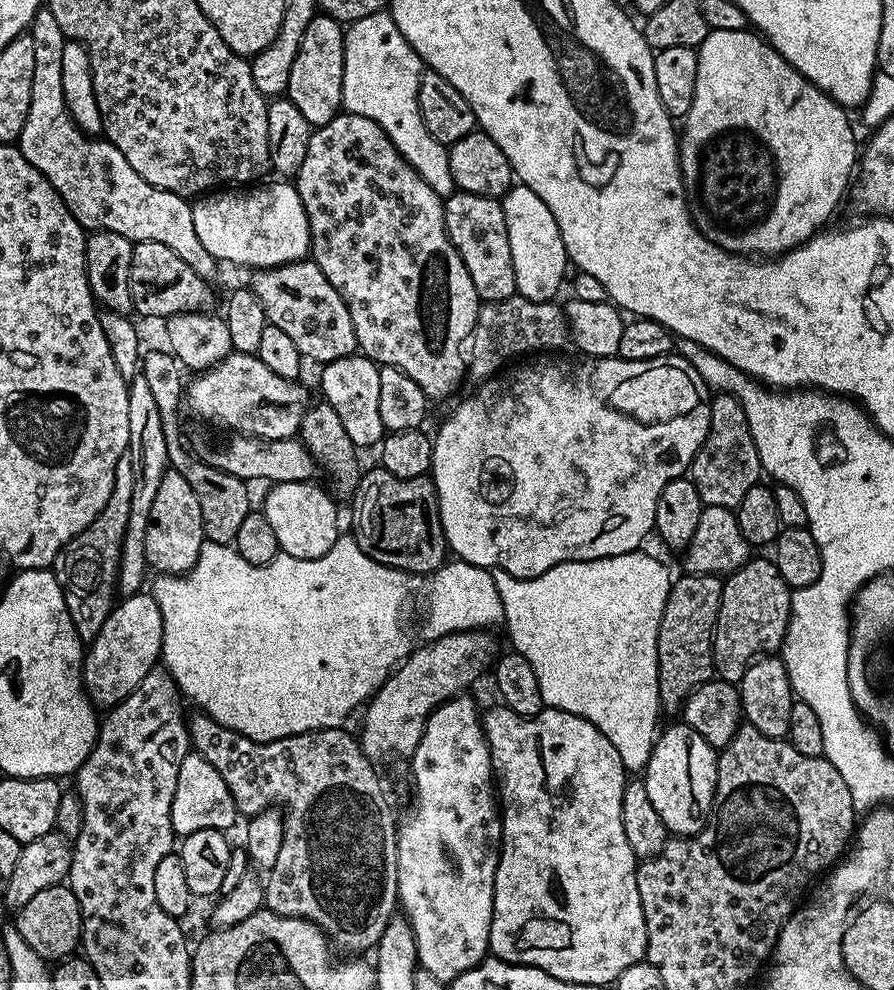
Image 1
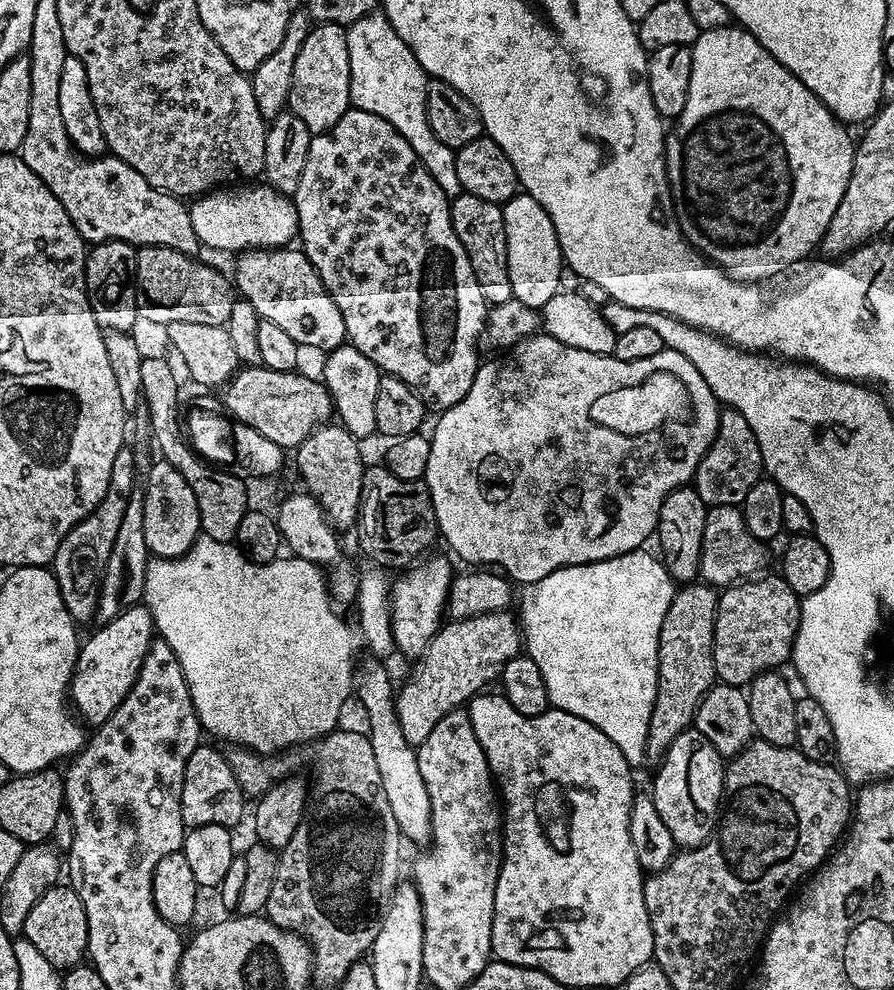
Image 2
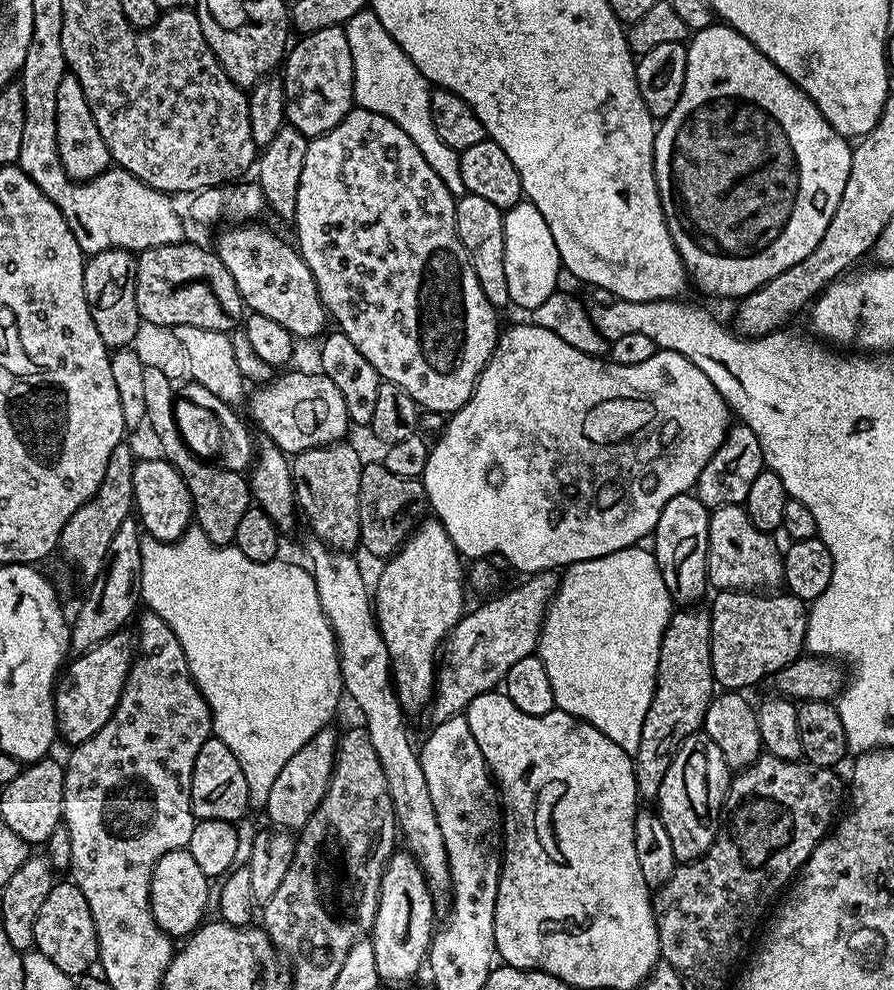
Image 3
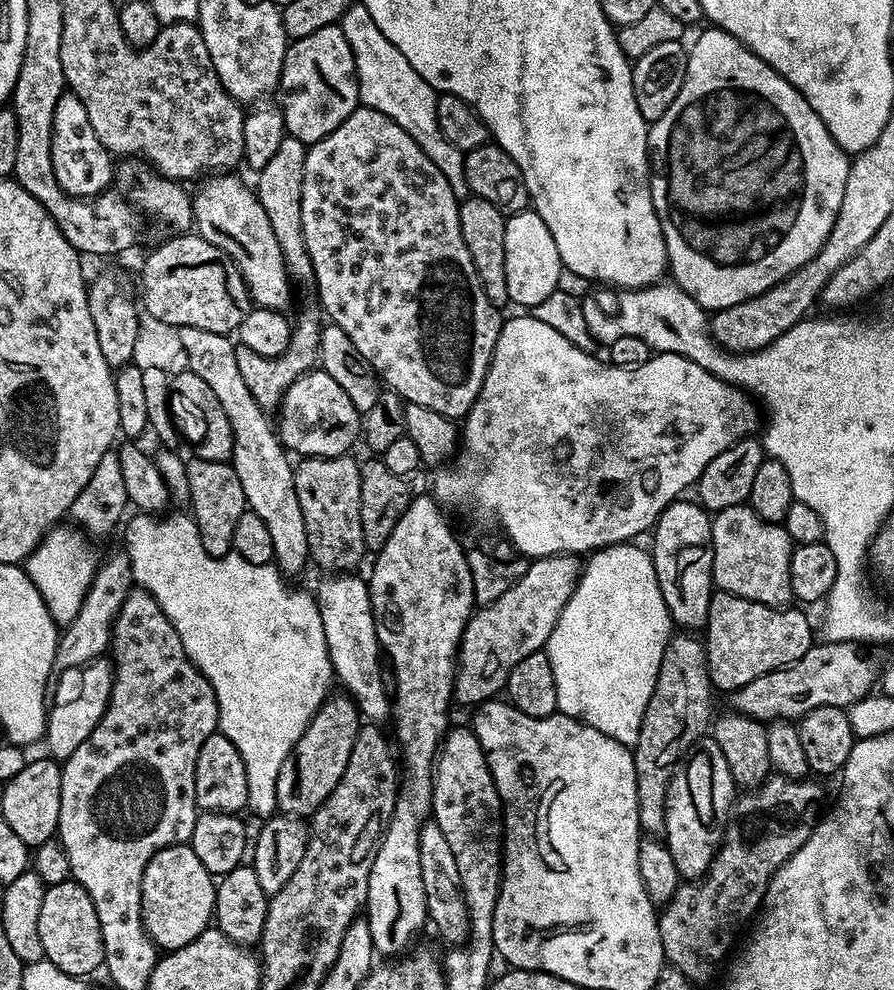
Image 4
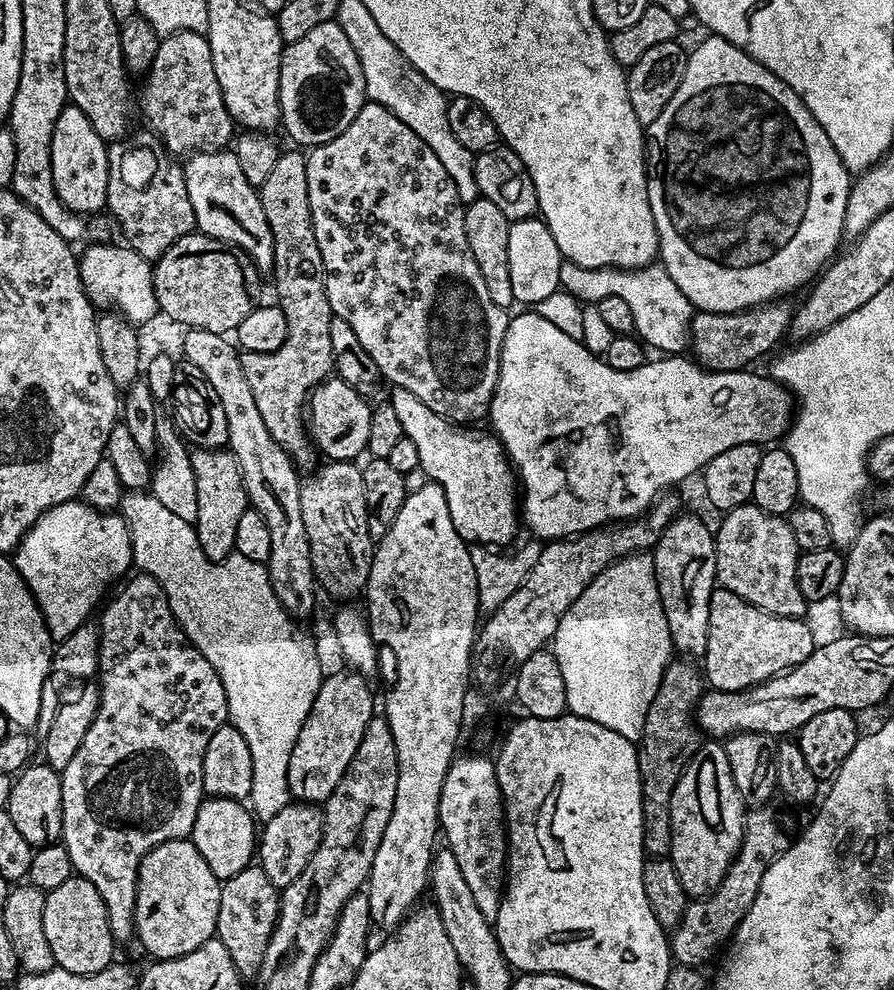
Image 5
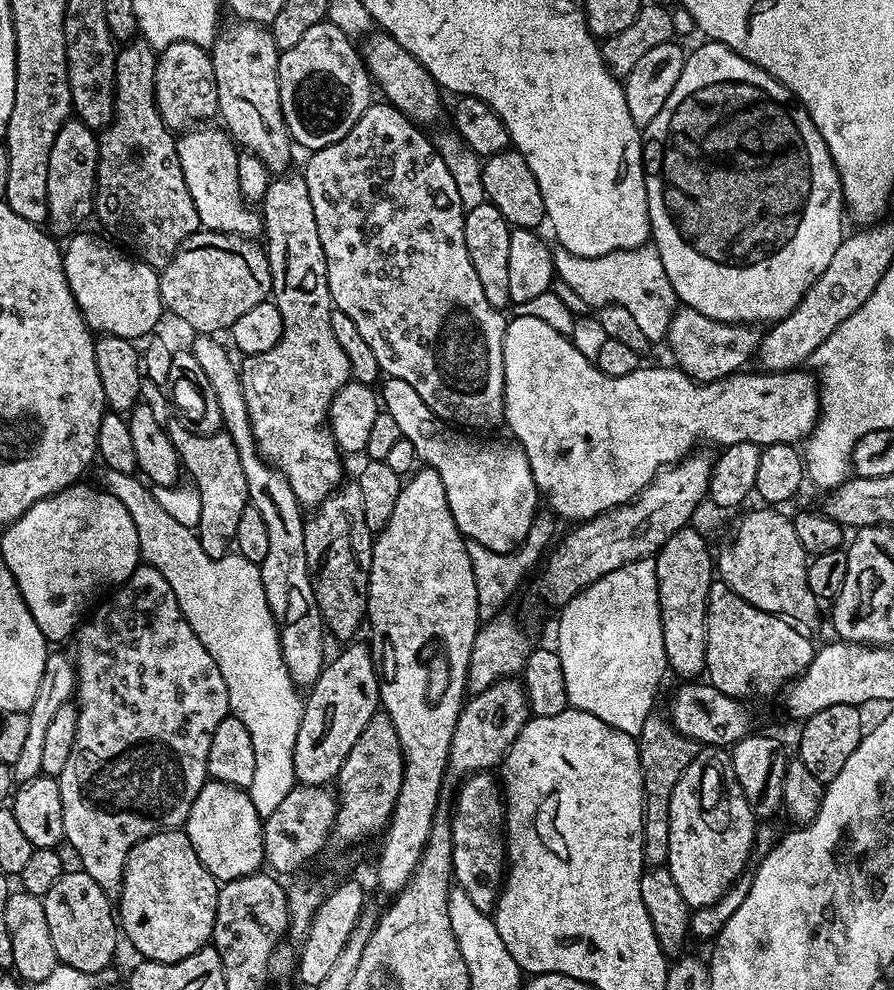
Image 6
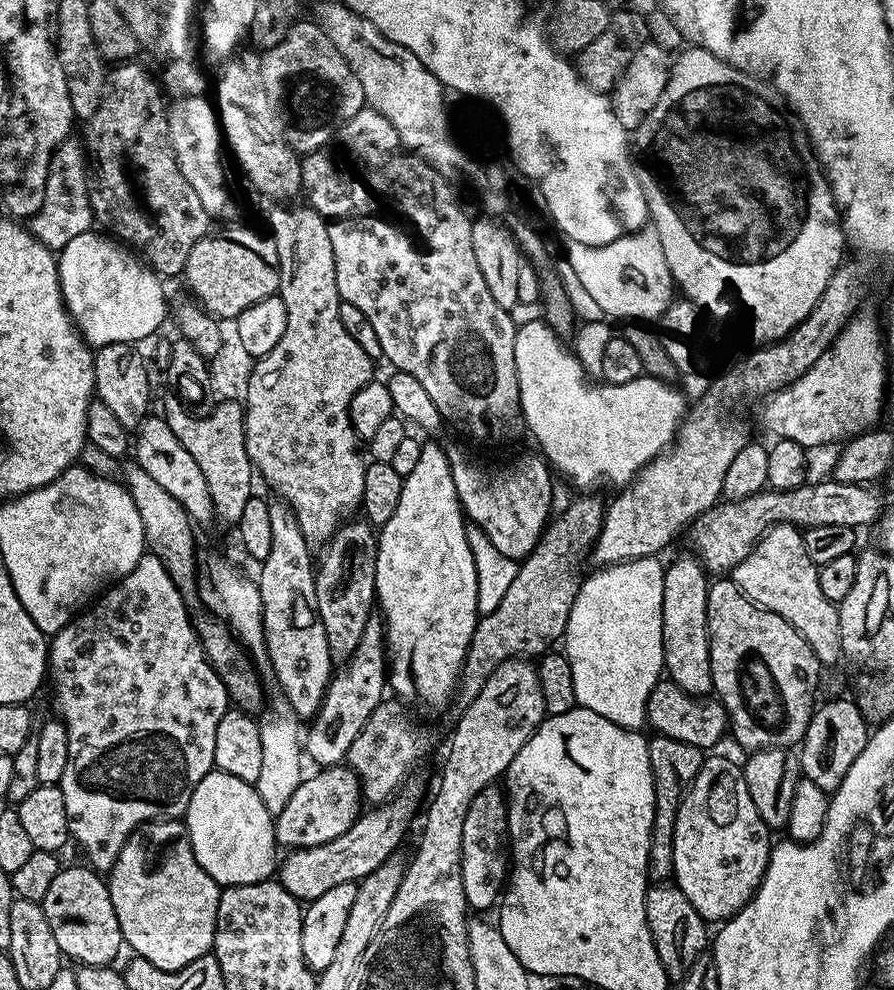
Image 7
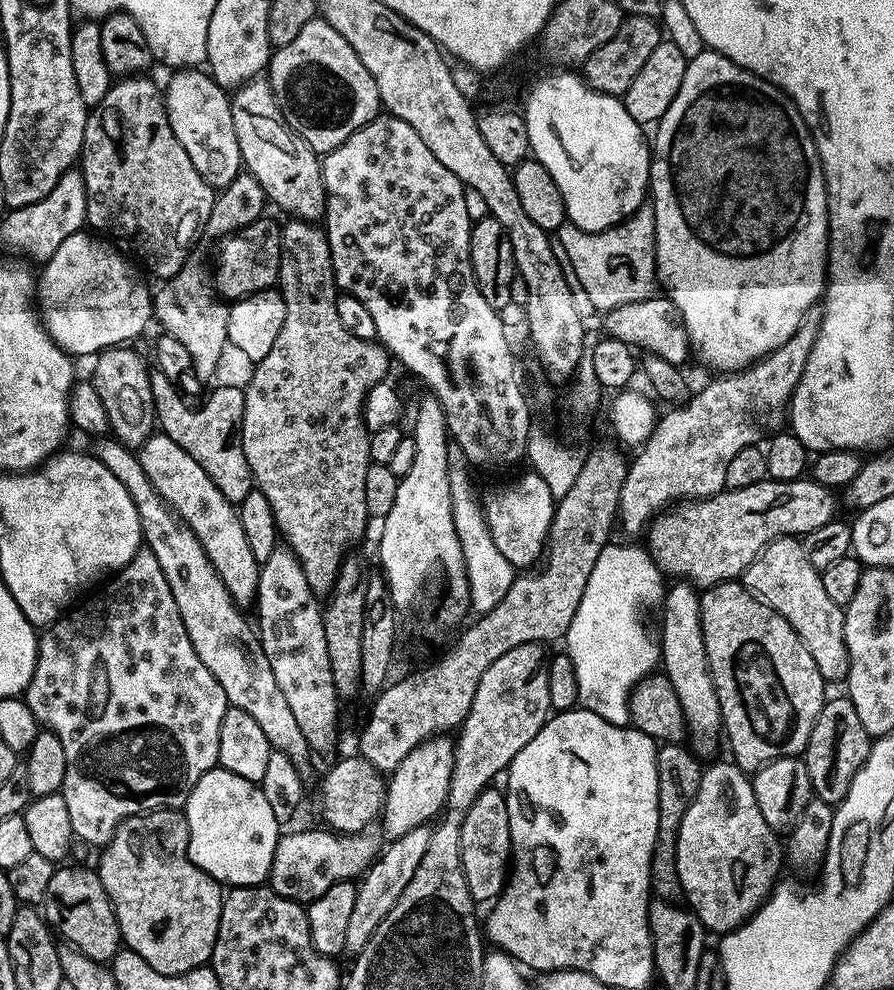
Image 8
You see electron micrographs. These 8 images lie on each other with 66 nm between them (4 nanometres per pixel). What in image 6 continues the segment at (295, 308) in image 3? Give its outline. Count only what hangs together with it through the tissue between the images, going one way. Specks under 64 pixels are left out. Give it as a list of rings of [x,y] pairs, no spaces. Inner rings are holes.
[[[204,126],[199,130],[185,131],[176,141],[178,162],[186,178],[186,190],[190,190],[190,198],[194,198],[194,210],[198,210],[200,228],[209,232],[229,232],[235,236],[259,237],[264,230],[264,221],[257,209],[255,212],[248,208],[249,201],[240,193],[237,145],[227,131],[219,131],[211,132],[208,126]]]

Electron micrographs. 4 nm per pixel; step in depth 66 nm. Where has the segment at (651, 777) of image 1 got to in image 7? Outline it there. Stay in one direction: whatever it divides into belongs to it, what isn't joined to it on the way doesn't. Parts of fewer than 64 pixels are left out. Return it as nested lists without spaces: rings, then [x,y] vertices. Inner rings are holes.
[[[709,755],[698,774],[687,785],[684,799],[676,811],[674,822],[674,870],[672,875],[677,888],[690,898],[690,906],[698,910],[705,922],[723,922],[736,915],[743,904],[752,899],[766,874],[768,859],[774,847],[773,833],[766,822],[754,810],[750,790],[746,790],[744,769],[739,763],[724,756]]]

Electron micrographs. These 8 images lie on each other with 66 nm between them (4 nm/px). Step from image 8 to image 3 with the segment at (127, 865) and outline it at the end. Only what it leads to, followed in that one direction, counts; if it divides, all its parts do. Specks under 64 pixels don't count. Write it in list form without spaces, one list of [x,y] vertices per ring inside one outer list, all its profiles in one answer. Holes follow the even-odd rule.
[[[185,849],[174,850],[156,863],[150,882],[150,908],[154,922],[167,936],[187,938],[200,927],[208,908],[208,884],[210,878],[202,874],[198,862]]]

